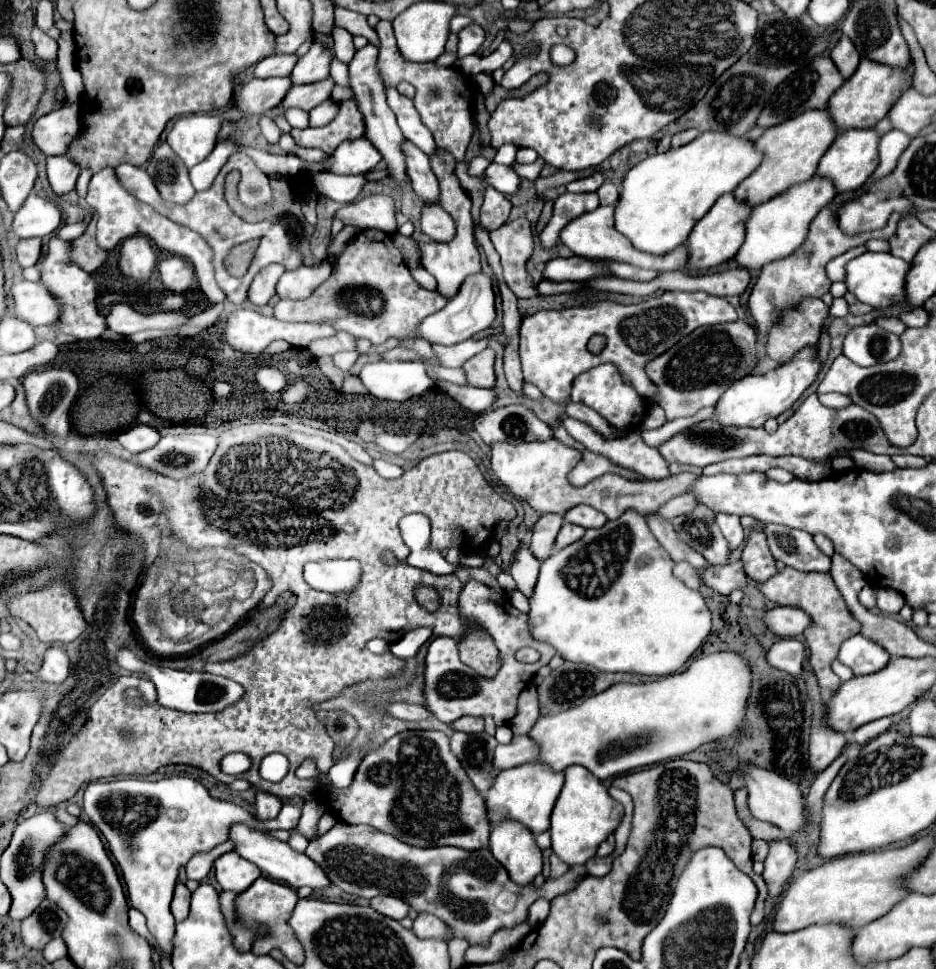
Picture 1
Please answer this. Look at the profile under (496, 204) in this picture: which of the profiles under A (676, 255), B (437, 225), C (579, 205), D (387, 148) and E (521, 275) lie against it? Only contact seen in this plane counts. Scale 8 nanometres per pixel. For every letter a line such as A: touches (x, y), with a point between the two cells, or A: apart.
A: apart
B: apart
C: apart
D: apart
E: touches (498, 226)

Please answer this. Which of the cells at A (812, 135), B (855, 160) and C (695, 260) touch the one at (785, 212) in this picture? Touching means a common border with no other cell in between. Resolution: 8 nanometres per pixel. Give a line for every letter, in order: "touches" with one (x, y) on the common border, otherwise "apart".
A: touches (783, 192)
B: touches (831, 183)
C: touches (744, 233)

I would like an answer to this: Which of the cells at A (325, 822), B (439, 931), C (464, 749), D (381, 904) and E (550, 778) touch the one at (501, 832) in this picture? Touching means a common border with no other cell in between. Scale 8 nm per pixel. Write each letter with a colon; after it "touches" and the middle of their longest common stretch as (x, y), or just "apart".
A: apart
B: apart
C: apart
D: apart
E: touches (516, 821)

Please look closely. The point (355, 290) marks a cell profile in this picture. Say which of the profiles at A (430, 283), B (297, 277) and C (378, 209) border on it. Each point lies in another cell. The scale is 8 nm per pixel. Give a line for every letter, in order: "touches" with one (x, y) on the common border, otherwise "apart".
A: touches (418, 283)
B: touches (309, 294)
C: touches (377, 229)

